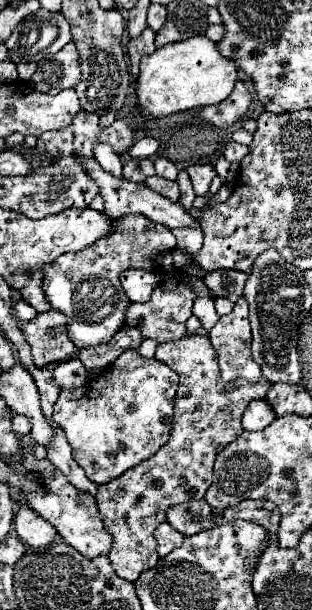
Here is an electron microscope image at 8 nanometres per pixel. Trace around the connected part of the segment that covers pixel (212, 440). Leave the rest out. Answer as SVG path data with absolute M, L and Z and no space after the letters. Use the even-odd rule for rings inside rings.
M185 336L181 340L165 342L157 348L155 358L179 374L179 388L175 398L173 432L161 452L153 454L145 464L131 468L125 476L101 484L97 488L97 508L109 534L113 536L109 562L119 578L135 582L141 572L153 568L159 560L153 532L165 520L167 508L191 498L203 498L213 482L215 456L231 444L241 432L241 416L251 400L265 398L273 386L269 380L249 382L237 380L235 390L227 392L221 380L217 352L209 336Z

